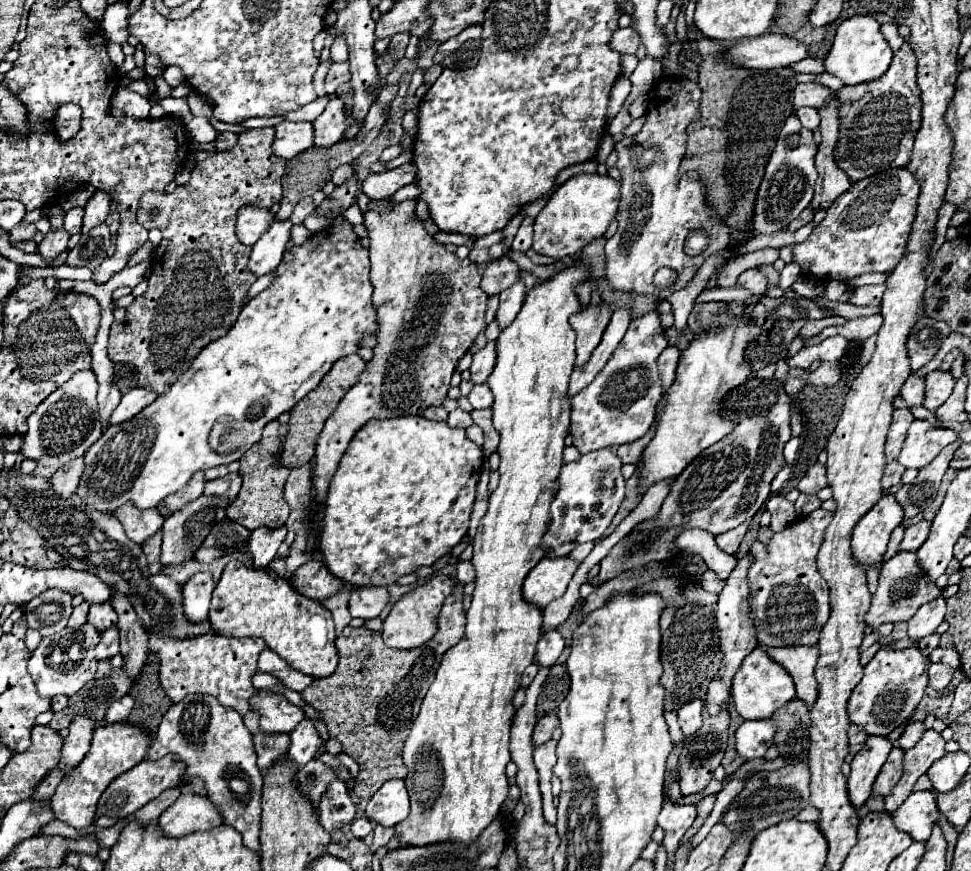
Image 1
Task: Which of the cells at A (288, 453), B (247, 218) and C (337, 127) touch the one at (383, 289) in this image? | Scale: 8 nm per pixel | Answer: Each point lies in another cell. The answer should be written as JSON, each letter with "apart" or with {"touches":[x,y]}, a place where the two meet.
{"A":{"touches":[334,408]},"B":"apart","C":"apart"}

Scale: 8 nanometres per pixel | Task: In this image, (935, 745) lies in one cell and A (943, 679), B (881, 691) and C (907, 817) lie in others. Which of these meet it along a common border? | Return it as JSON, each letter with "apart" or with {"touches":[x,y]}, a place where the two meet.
{"A":"apart","B":"apart","C":{"touches":[901,803]}}

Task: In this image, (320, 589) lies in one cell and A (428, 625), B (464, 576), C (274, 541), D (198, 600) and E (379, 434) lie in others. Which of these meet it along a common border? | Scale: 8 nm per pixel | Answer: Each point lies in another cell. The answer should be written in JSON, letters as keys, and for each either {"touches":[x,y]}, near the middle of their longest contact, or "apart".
{"A":"apart","B":"apart","C":"apart","D":"apart","E":{"touches":[329,570]}}

